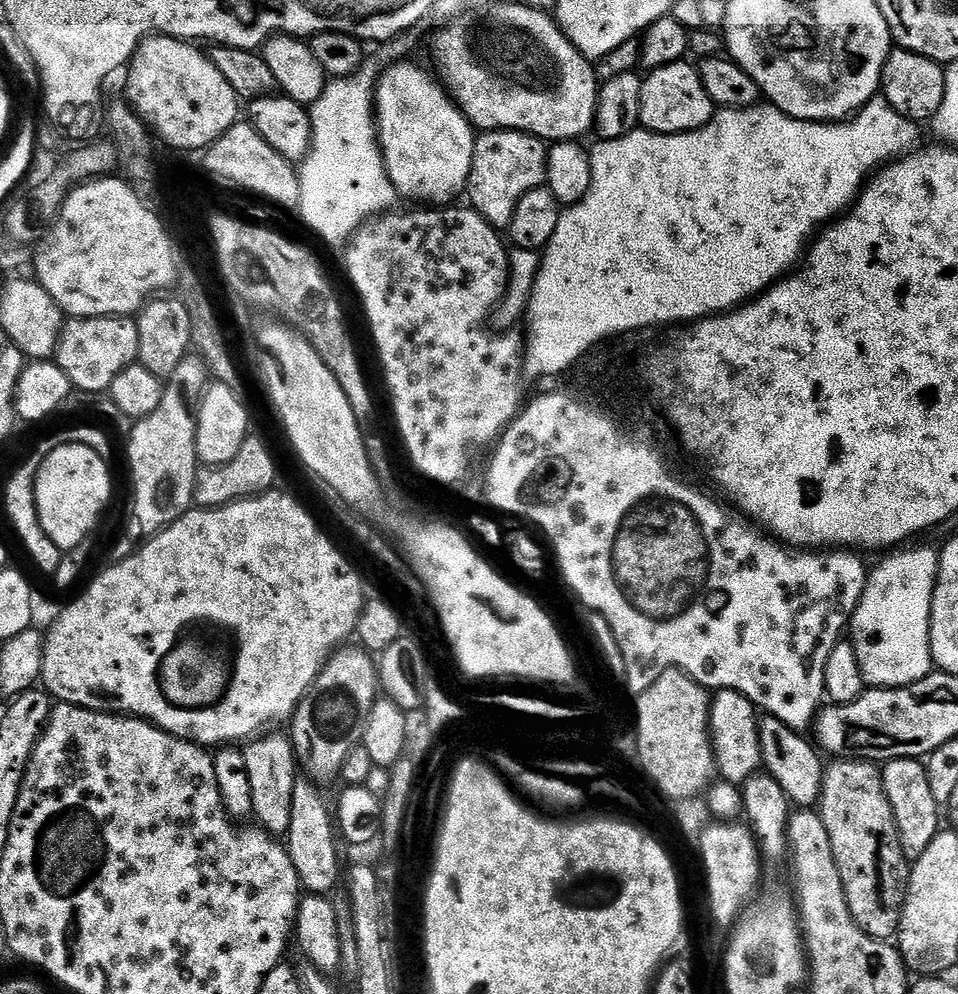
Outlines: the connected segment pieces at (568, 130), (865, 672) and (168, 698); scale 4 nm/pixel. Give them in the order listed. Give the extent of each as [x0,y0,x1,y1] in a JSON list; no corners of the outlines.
[[431,2,598,142],[852,546,940,688],[152,620,244,716]]

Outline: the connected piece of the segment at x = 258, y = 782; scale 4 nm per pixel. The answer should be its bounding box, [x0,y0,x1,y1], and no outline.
[244,732,298,838]

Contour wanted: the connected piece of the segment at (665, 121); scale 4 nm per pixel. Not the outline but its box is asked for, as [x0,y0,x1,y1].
[640,63,714,134]

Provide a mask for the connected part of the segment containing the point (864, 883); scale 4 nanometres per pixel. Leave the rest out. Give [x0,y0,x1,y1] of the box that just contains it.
[818,758,910,942]

